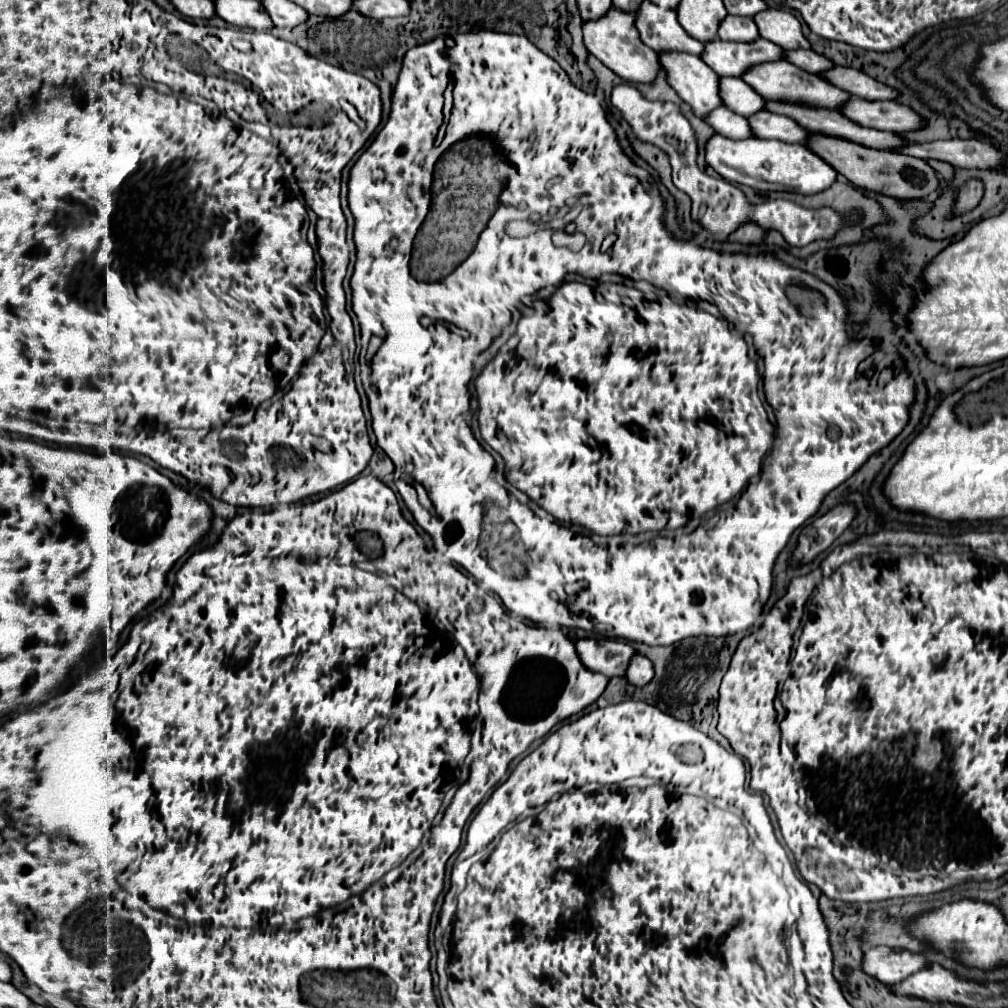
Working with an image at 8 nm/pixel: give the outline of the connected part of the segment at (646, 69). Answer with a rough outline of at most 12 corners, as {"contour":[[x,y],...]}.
{"contour":[[633,14],[585,22],[587,50],[625,82],[651,82],[659,54]]}

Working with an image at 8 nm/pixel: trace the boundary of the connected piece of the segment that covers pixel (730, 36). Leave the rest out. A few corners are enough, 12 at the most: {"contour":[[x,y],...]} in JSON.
{"contour":[[727,14],[717,34],[723,40],[753,42],[759,30],[753,18]]}

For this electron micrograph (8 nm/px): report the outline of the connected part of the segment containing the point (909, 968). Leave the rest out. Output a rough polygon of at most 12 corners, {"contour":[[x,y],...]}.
{"contour":[[875,946],[861,970],[895,984],[925,968],[925,958],[907,950]]}

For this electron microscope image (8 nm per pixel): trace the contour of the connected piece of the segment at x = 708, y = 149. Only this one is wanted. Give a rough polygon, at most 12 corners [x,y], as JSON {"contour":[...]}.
{"contour":[[713,134],[705,162],[755,190],[817,194],[837,180],[807,146]]}

